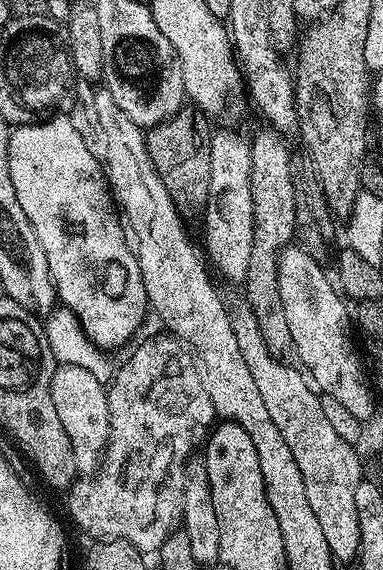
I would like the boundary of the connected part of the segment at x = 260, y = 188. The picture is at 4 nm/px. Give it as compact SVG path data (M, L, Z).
M263 127L257 135L253 135L251 139L251 199L253 200L253 242L251 243L251 260L247 263L247 275L243 282L245 295L249 299L247 308L255 315L255 323L259 323L259 331L263 335L263 343L267 343L267 347L272 353L285 355L285 352L290 352L293 349L293 340L291 339L291 330L287 327L287 315L283 311L283 298L279 295L279 255L285 246L294 240L293 232L297 229L297 185L293 182L293 165L289 162L289 144L290 142L281 134L276 133L270 127Z

